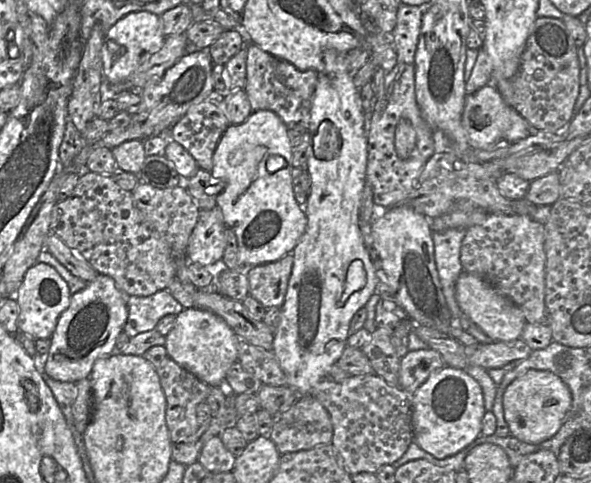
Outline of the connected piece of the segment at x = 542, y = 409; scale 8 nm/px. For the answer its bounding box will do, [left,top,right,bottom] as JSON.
[503,370,571,445]

